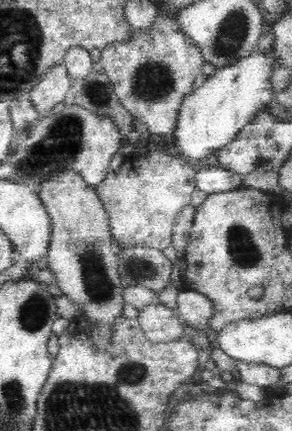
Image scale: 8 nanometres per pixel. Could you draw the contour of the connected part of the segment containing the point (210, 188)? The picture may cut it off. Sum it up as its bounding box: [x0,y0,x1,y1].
[196,164,242,193]

